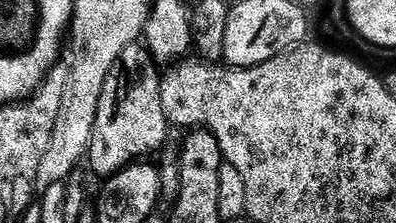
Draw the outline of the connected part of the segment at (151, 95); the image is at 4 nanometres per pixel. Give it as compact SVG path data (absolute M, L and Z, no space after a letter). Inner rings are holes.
M142 42L130 43L121 57L117 57L105 81L105 93L101 93L101 105L97 105L97 121L93 125L89 163L91 159L92 169L102 177L116 175L124 167L151 157L147 155L166 141L167 131L165 109L161 109L160 68Z

